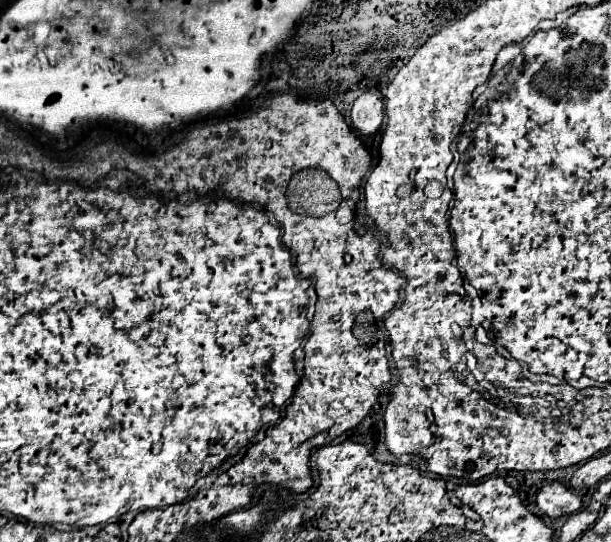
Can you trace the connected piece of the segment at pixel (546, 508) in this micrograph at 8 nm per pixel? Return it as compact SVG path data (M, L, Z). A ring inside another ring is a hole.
M561 483L543 485L537 493L537 507L547 517L561 517L561 515L575 513L581 509L581 505L583 505L581 499Z

